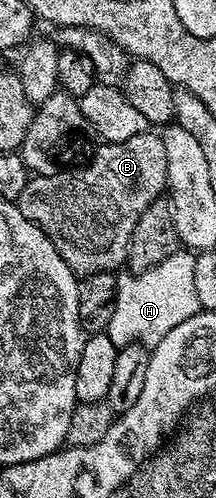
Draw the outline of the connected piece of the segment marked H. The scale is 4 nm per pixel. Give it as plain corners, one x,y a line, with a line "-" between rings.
187,249
175,251
149,271
128,273
128,340
151,349
174,325
189,319
196,303
195,276
196,255

